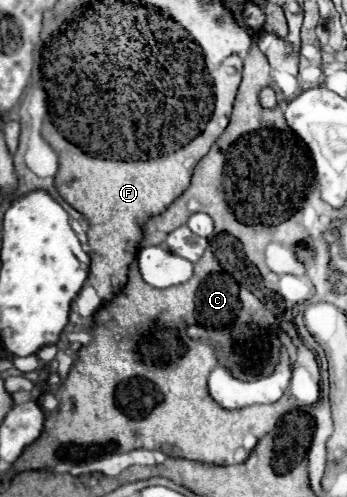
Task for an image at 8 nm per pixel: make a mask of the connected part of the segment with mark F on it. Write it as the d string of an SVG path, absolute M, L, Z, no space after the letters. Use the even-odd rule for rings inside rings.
M228 56L220 68L212 74L216 86L216 106L210 122L188 146L180 148L170 156L160 156L148 162L124 162L124 160L100 160L86 156L80 148L66 142L64 138L54 140L54 148L60 156L60 168L56 174L56 188L60 196L82 212L90 224L90 274L88 284L96 288L102 302L110 302L120 294L128 282L128 266L136 260L136 252L144 238L142 225L152 216L162 214L188 186L194 166L208 154L210 146L224 132L230 122L234 96L242 80L242 58ZM66 180L72 180L72 186L66 186Z

